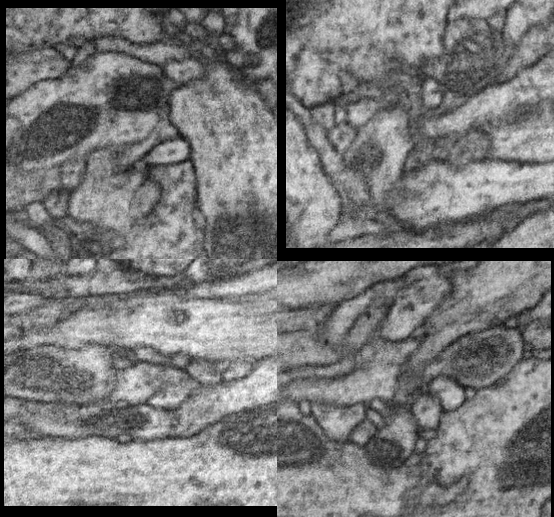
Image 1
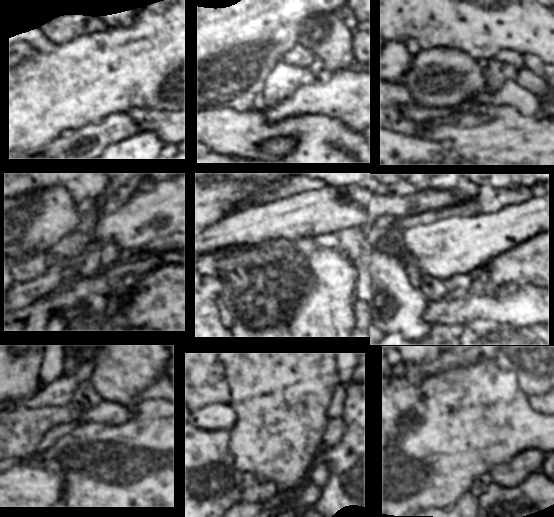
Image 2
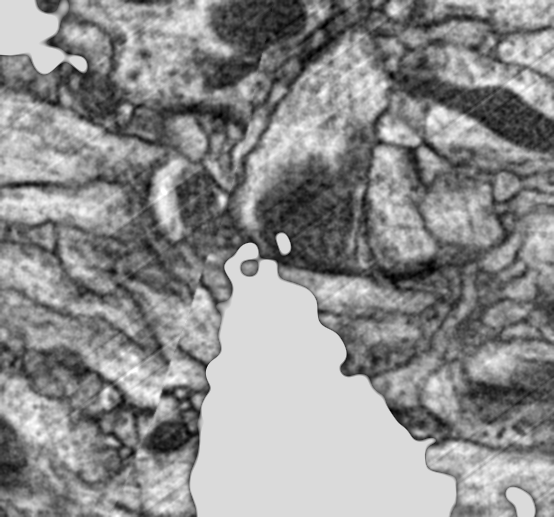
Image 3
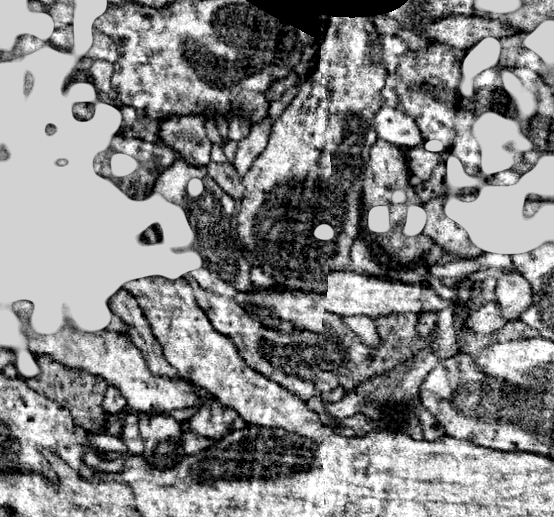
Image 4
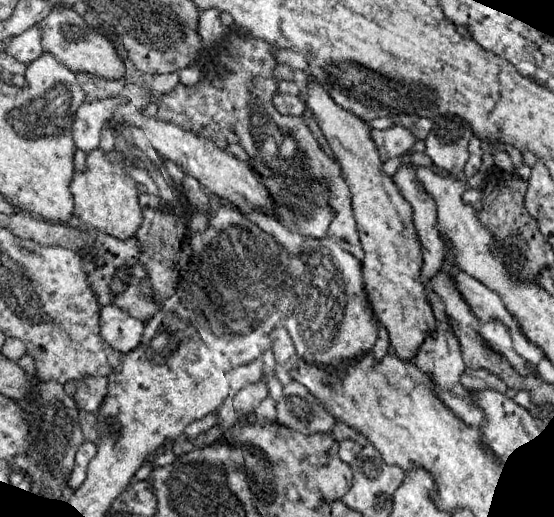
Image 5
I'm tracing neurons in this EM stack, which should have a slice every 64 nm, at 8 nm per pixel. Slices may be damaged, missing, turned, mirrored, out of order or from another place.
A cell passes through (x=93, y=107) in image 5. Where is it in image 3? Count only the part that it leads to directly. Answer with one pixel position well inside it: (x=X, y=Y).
(x=525, y=288)

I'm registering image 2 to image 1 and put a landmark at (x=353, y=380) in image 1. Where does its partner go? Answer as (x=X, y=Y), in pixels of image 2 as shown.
(x=314, y=107)

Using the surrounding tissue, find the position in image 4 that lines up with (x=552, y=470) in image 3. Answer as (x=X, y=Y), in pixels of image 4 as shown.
(x=548, y=468)

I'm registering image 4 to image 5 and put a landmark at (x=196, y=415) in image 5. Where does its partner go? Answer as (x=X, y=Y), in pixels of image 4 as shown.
(x=293, y=102)

